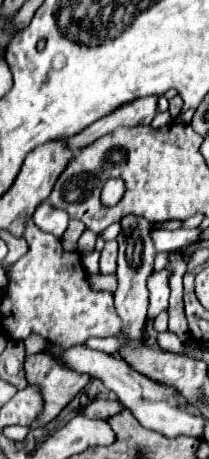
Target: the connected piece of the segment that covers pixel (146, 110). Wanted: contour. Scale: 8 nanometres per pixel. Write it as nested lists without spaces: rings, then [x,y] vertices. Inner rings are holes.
[[[143,97],[141,101],[133,101],[133,105],[123,105],[123,109],[117,109],[117,113],[109,113],[109,117],[103,117],[101,121],[89,125],[89,129],[83,129],[75,137],[69,137],[65,145],[69,149],[83,149],[119,127],[131,129],[137,125],[149,125],[155,113],[157,113],[157,97]]]

